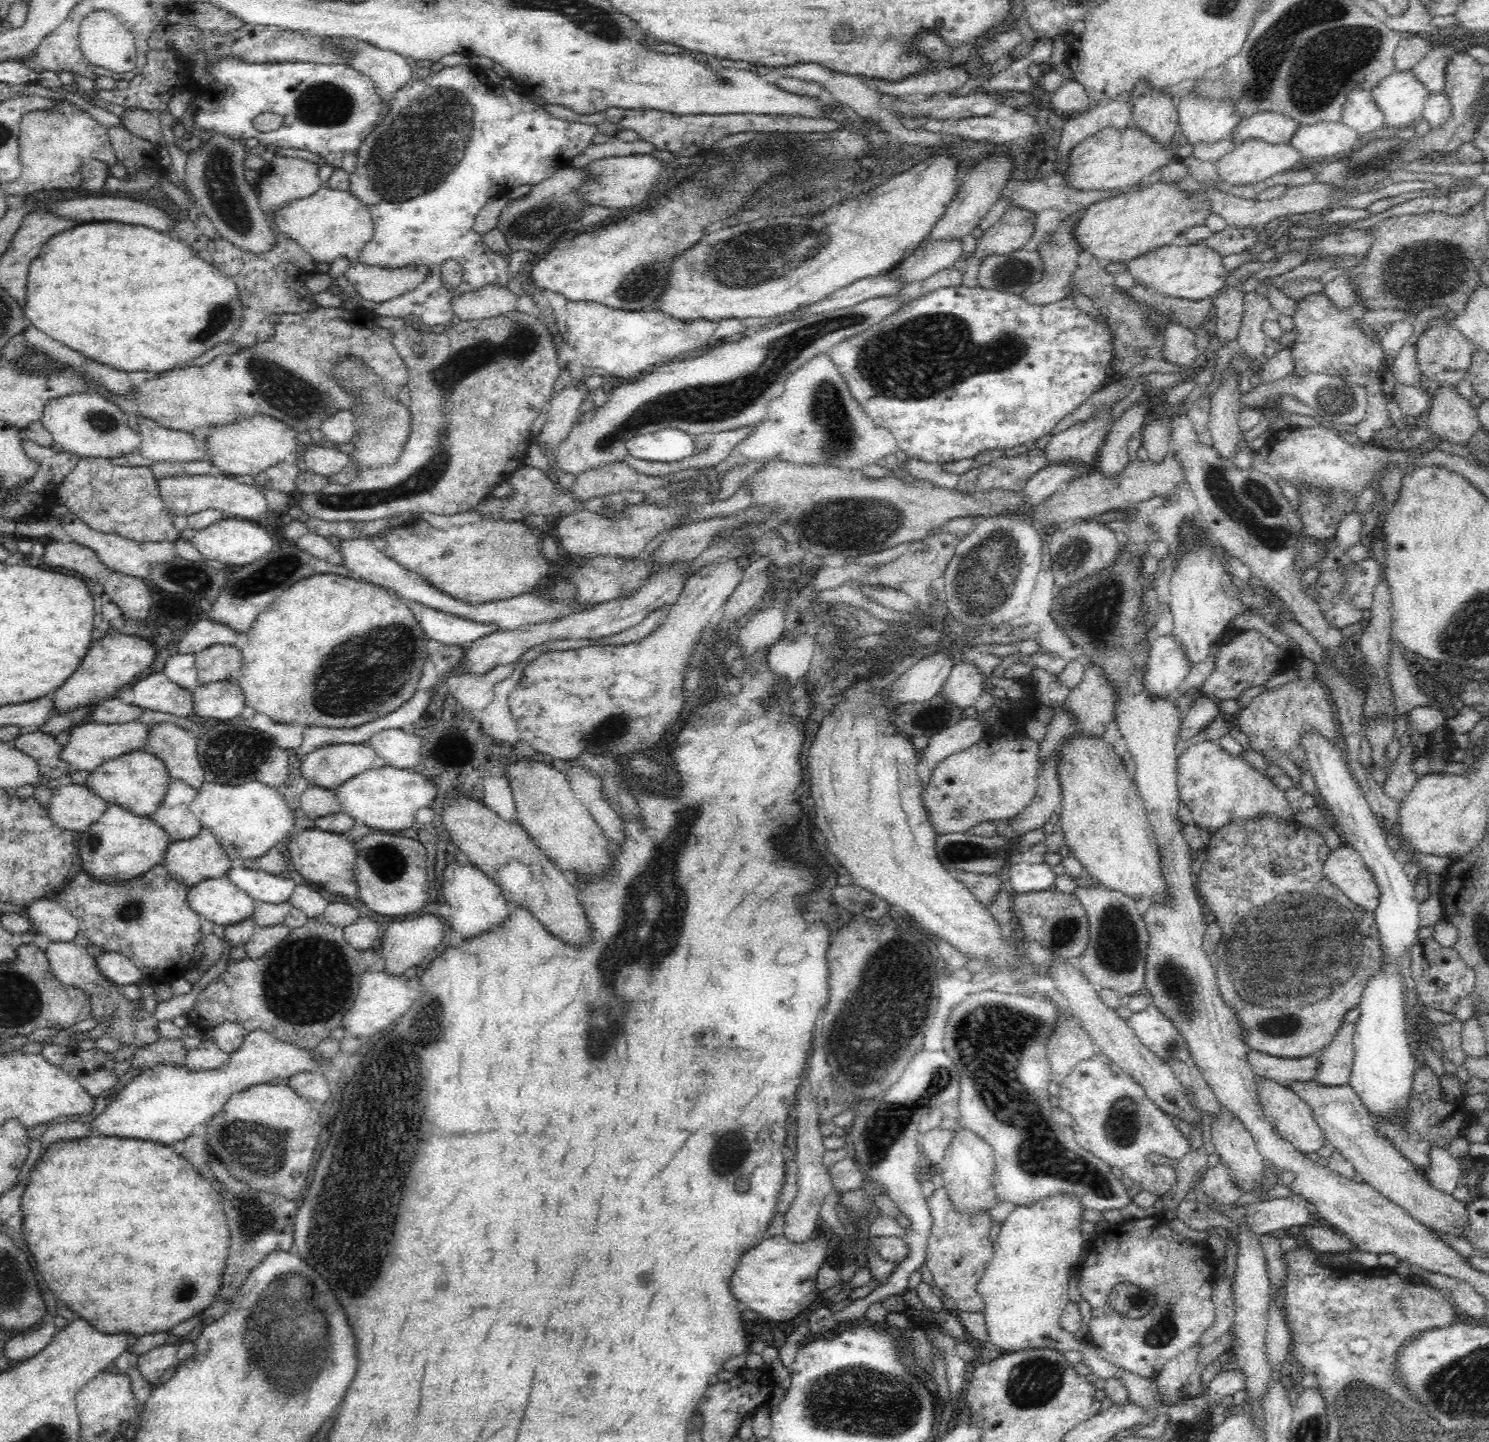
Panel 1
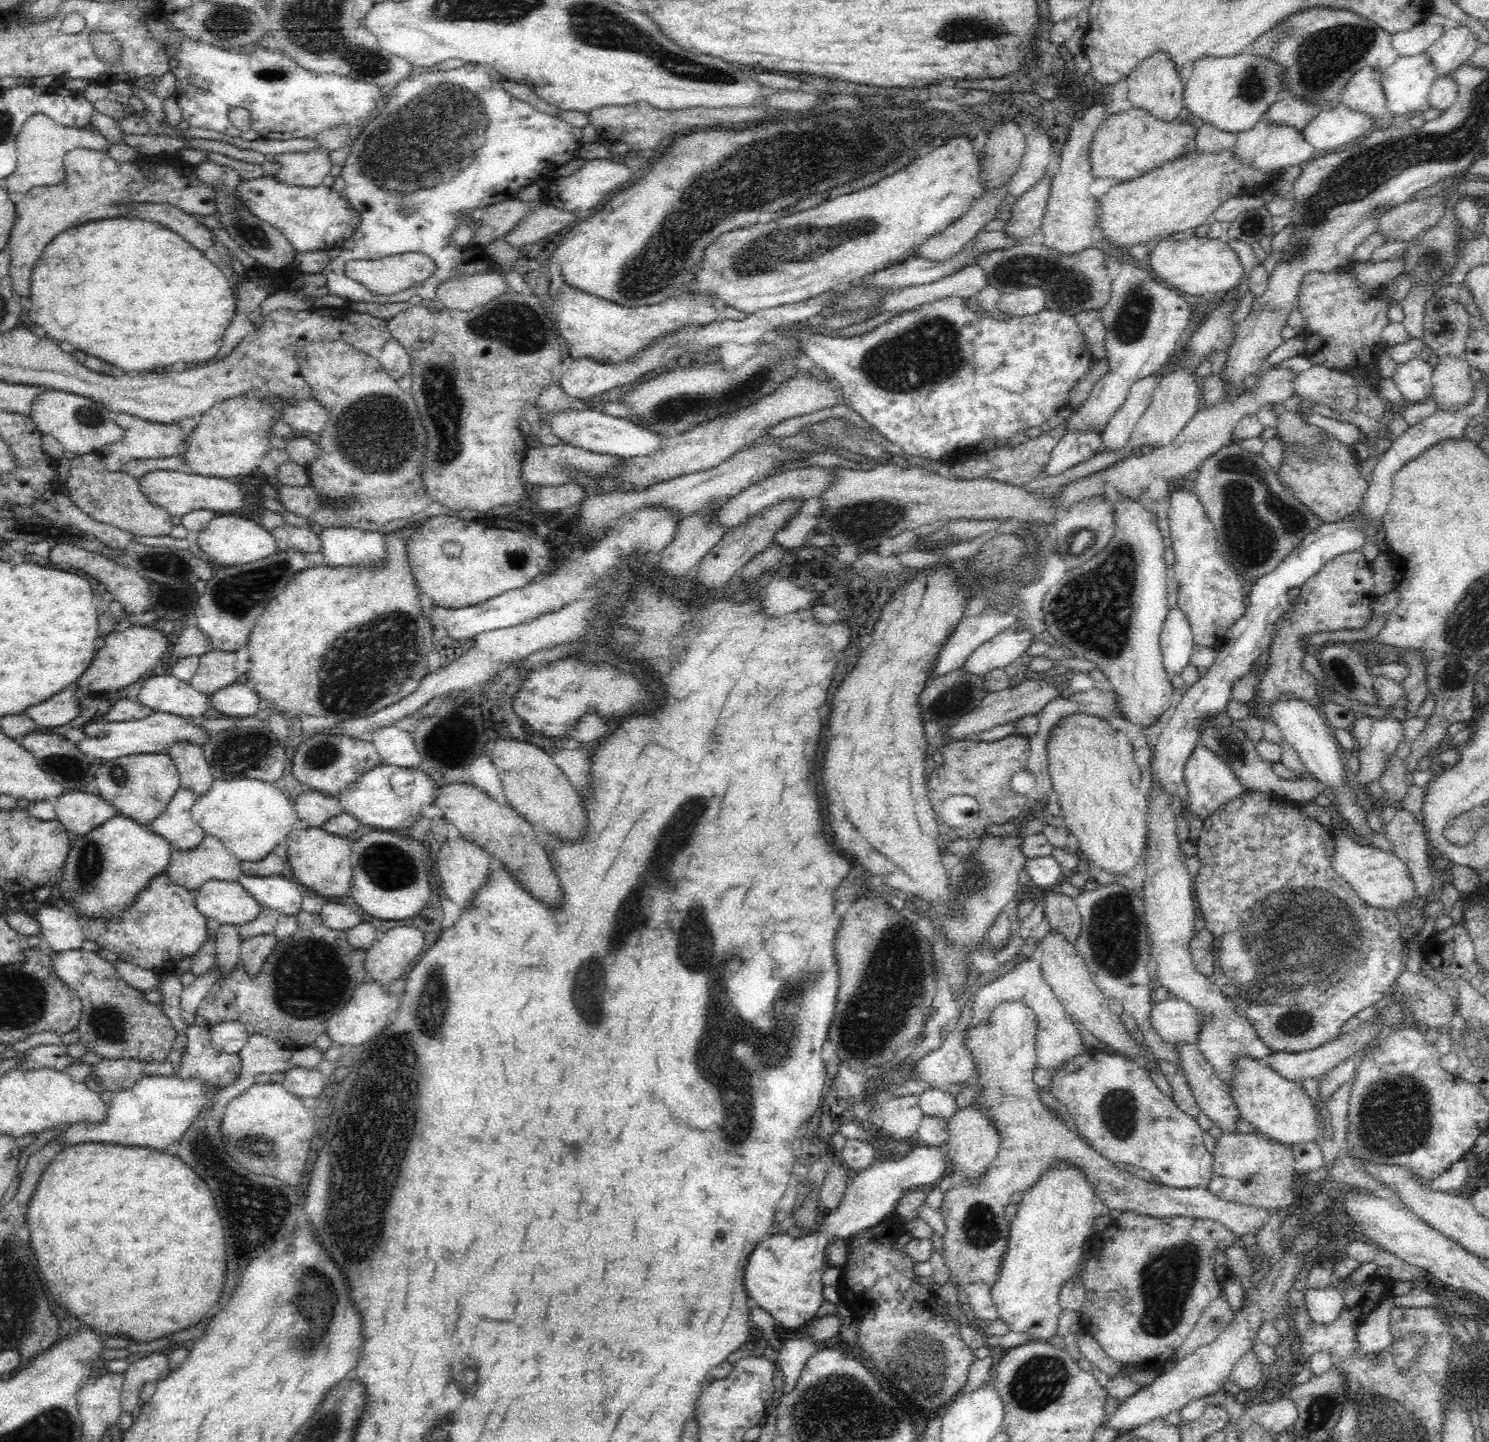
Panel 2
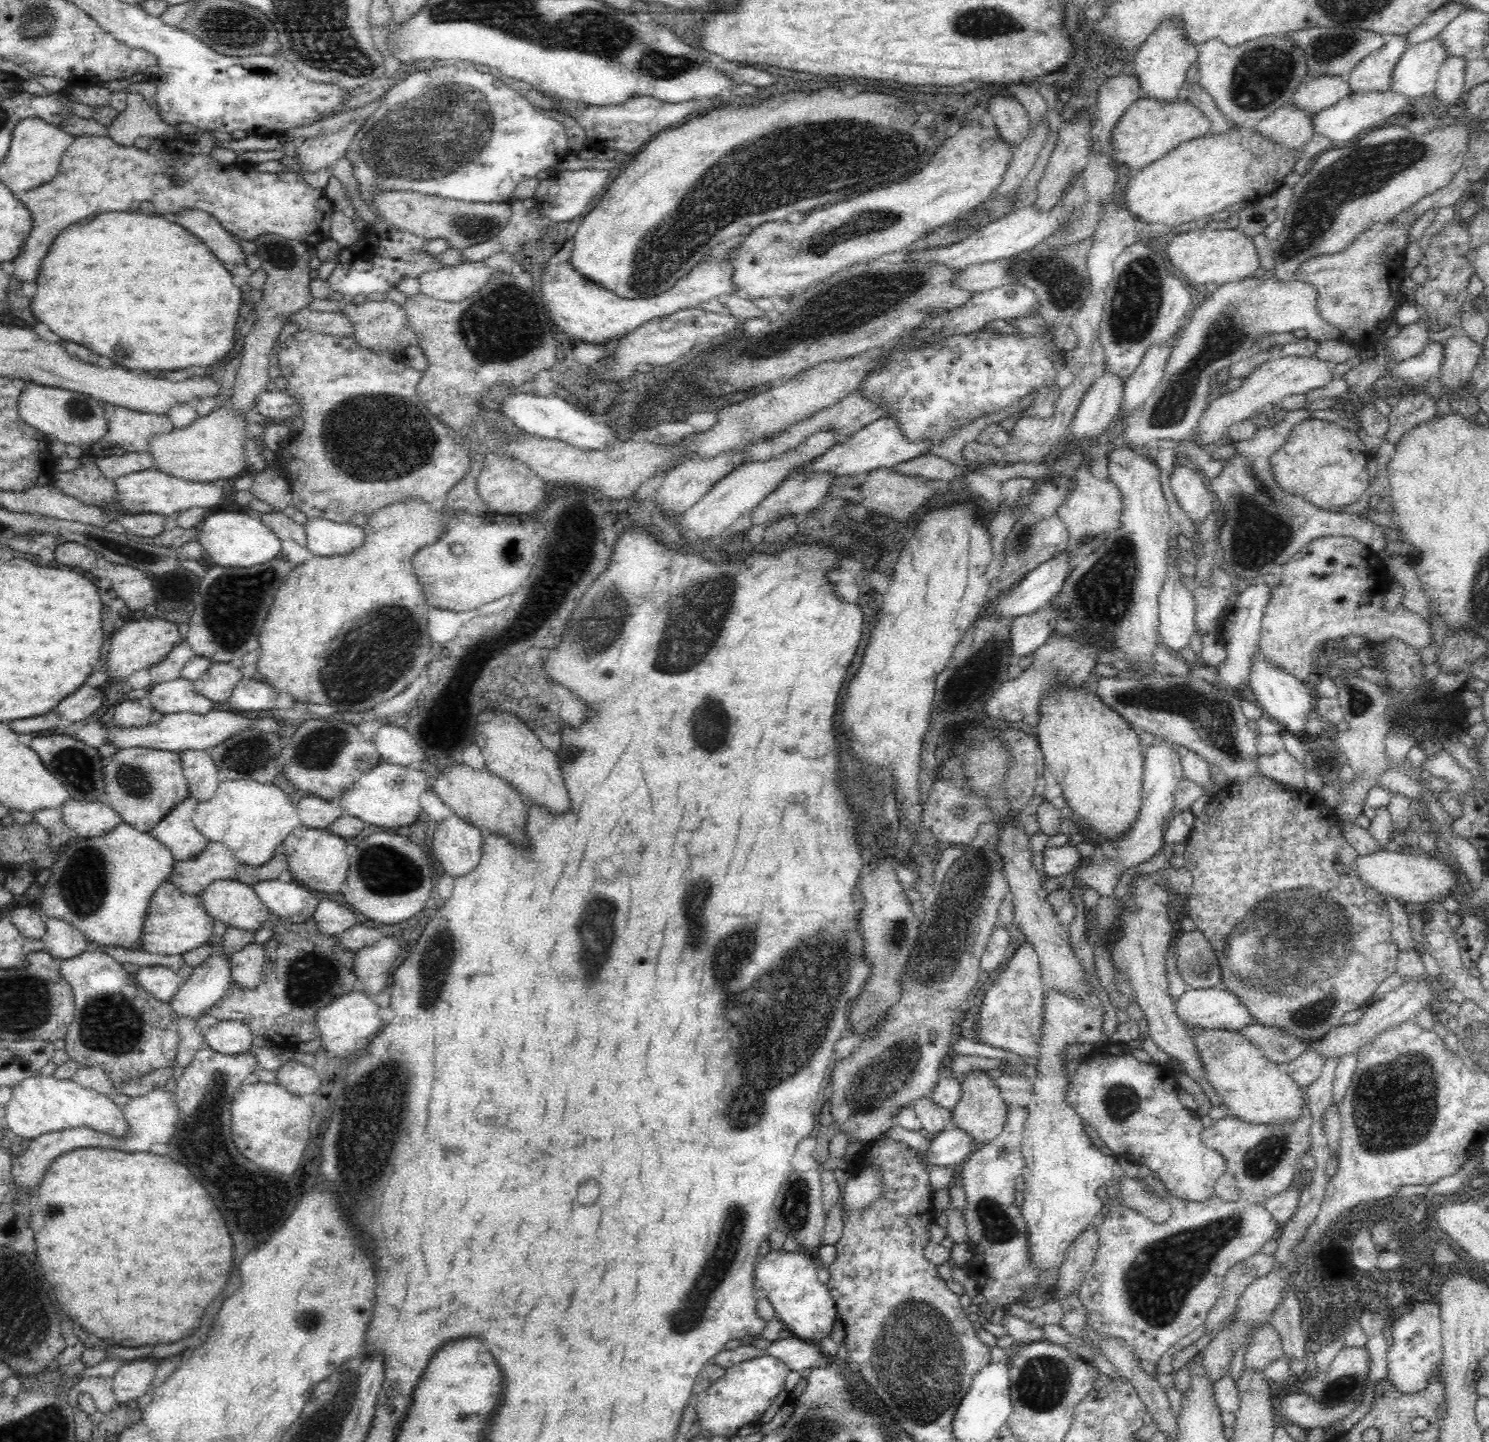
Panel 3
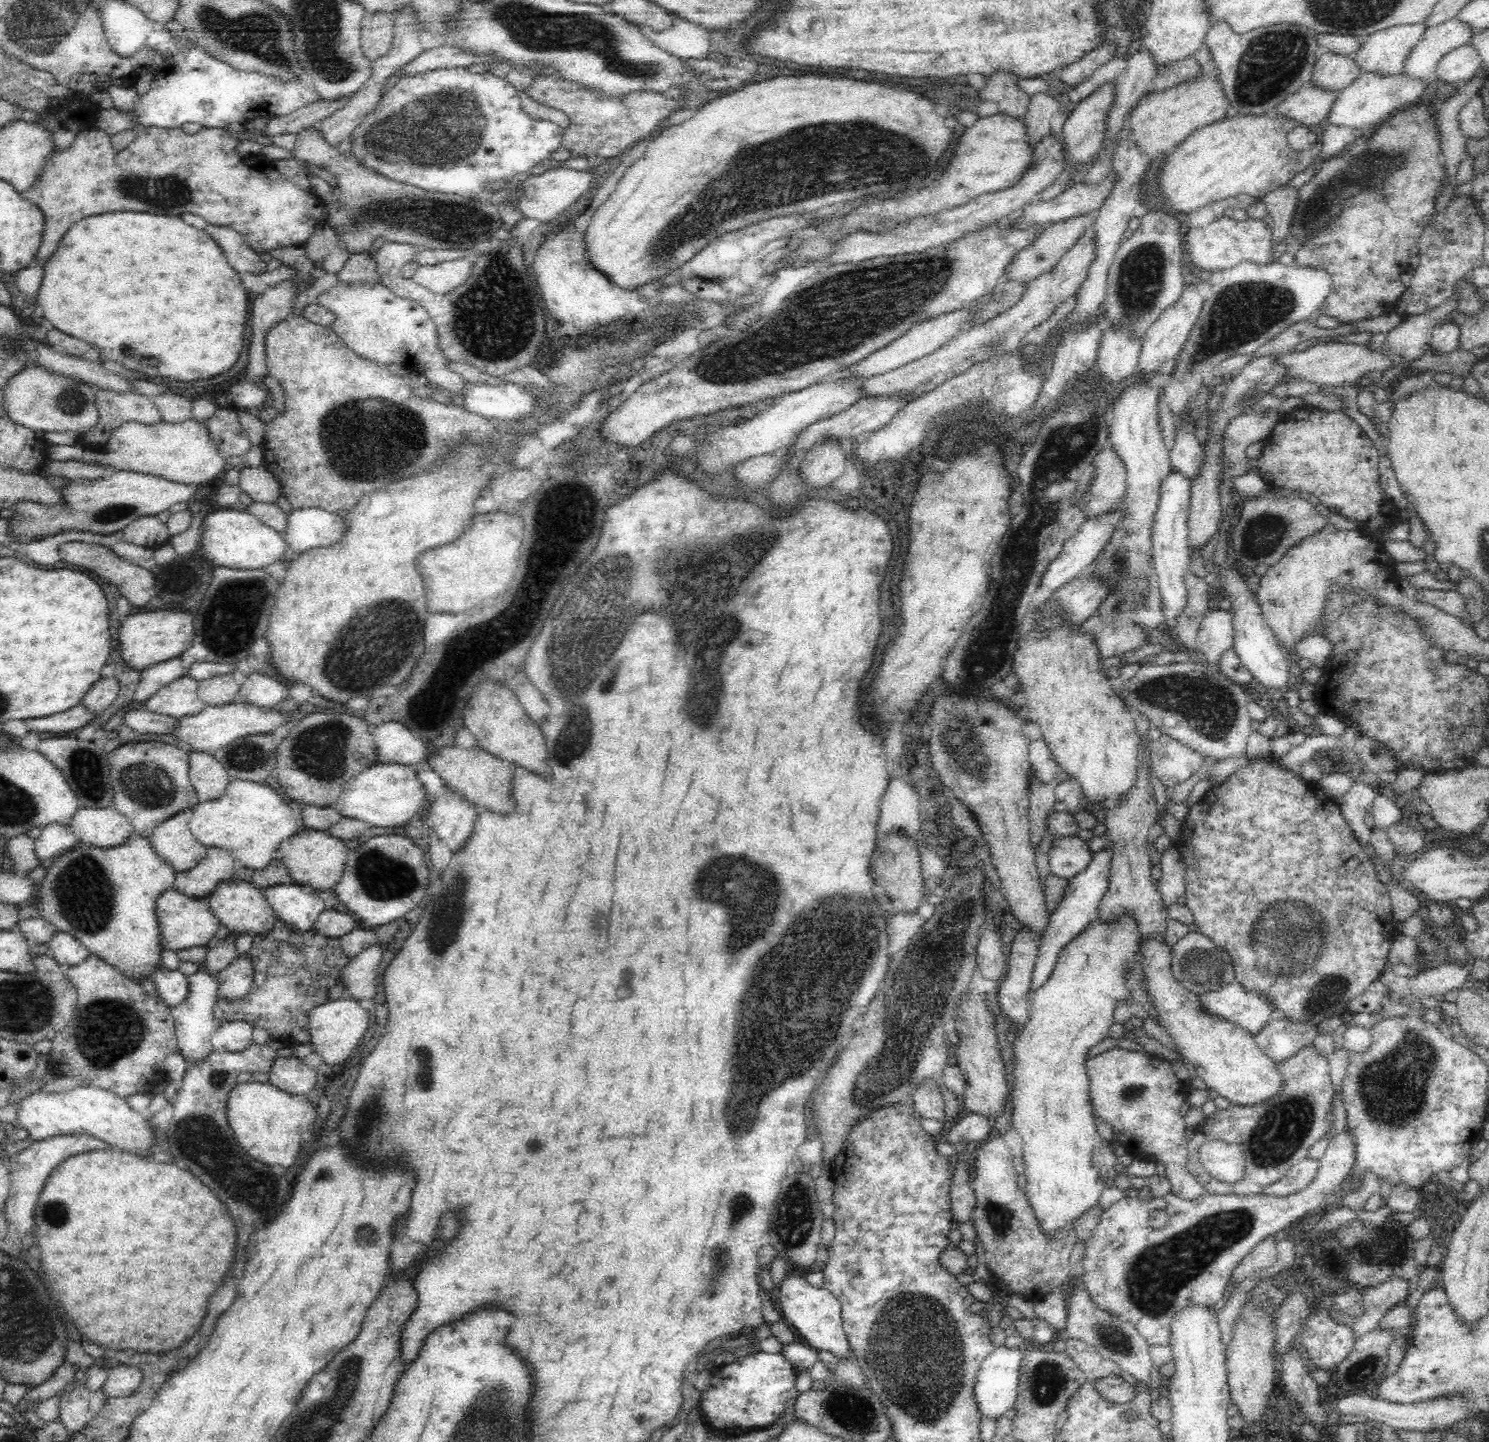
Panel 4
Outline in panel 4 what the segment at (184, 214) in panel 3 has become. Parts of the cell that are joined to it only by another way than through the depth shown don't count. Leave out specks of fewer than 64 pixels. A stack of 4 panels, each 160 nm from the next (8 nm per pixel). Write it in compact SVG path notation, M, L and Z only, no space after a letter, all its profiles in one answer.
M208 224L204 229L222 249L229 265L237 272L266 272L263 256L248 246L244 237L232 228Z

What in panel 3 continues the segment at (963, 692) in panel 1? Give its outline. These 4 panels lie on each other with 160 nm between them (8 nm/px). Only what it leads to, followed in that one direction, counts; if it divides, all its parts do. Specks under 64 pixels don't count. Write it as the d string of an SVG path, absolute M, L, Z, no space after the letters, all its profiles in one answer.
M1045 606L1034 613L1017 616L1010 630L1010 655L1023 657L1031 655L1046 643L1052 633L1052 624L1059 618L1056 609Z

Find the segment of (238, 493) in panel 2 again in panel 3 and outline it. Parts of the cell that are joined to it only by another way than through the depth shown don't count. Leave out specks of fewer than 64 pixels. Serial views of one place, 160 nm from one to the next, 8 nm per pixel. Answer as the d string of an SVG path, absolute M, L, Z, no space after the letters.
M158 468L116 477L114 482L118 489L119 507L130 514L152 512L166 517L174 512L182 512L192 507L212 508L212 506L220 506L224 500L224 489L222 486L218 486L215 481L192 482L172 474L166 474Z

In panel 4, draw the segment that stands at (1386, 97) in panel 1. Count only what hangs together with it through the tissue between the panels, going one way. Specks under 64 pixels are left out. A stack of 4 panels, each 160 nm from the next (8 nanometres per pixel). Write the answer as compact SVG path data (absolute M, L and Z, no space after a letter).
M1458 19L1428 27L1408 54L1402 73L1419 82L1436 82L1436 67L1440 59L1451 50L1469 44L1470 38L1470 27Z

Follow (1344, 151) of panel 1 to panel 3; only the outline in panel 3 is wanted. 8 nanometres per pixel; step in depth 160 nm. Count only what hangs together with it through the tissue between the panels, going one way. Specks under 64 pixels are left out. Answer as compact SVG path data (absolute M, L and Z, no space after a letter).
M1368 92L1368 94L1354 94L1346 96L1338 104L1318 112L1313 116L1314 134L1320 134L1327 137L1331 142L1347 142L1358 140L1358 136L1368 132L1370 128L1383 126L1385 121L1392 115L1400 112L1407 105L1407 99L1394 92Z

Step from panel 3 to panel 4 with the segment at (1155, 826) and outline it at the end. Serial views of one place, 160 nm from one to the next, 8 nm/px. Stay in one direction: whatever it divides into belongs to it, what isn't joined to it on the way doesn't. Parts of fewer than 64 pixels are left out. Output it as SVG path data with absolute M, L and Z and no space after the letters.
M1106 844L1104 848L1092 854L1088 866L1069 879L1068 886L1056 910L1050 914L1049 925L1039 940L1038 956L1034 965L1031 978L1031 994L1038 990L1048 980L1054 970L1059 952L1076 936L1082 934L1086 927L1096 920L1099 904L1109 887L1109 872L1113 859L1112 844Z

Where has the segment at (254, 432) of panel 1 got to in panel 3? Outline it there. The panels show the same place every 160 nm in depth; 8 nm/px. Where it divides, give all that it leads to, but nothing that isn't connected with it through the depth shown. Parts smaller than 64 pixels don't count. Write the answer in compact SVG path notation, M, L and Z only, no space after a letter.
M266 233L258 234L252 241L256 246L254 254L262 260L261 269L267 273L267 281L263 286L263 300L254 307L256 322L245 337L233 394L228 400L224 400L220 408L214 408L206 416L198 417L190 426L149 438L149 453L153 456L154 468L184 480L214 482L219 478L239 477L250 471L244 455L245 440L251 438L246 430L246 416L250 410L255 410L257 396L266 390L272 346L285 325L286 318L309 307L314 300L310 292L311 279L308 277L311 270L308 266L308 250L315 249L315 246Z

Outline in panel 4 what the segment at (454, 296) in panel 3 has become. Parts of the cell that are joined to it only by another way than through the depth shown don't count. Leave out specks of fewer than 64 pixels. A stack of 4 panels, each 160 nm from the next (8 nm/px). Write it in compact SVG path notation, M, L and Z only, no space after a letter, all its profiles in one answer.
M459 258L437 265L420 265L414 272L414 280L431 293L448 294L468 281L473 270L473 259Z

